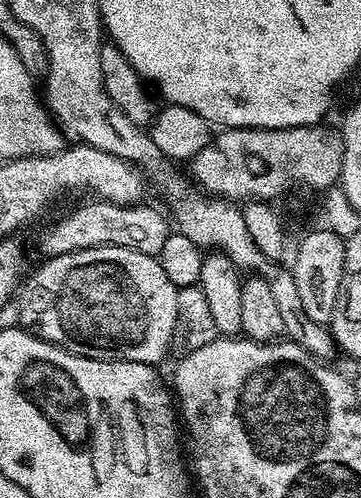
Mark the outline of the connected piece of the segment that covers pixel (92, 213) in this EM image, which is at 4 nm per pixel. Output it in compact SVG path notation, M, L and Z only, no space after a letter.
M92 199L90 203L81 205L76 212L53 225L40 238L39 248L44 252L44 257L50 258L101 246L121 246L129 250L137 250L141 254L158 257L161 246L165 246L165 238L173 231L168 217L166 215L163 217L155 208L149 208L145 202L110 204L107 200Z

